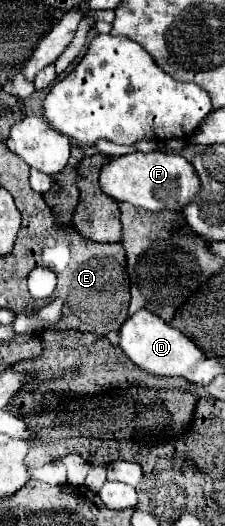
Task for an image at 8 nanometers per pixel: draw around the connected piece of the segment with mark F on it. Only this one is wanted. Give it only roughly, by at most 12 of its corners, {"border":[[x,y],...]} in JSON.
{"border":[[134,152],[102,168],[118,202],[182,210],[200,192],[174,152]]}

